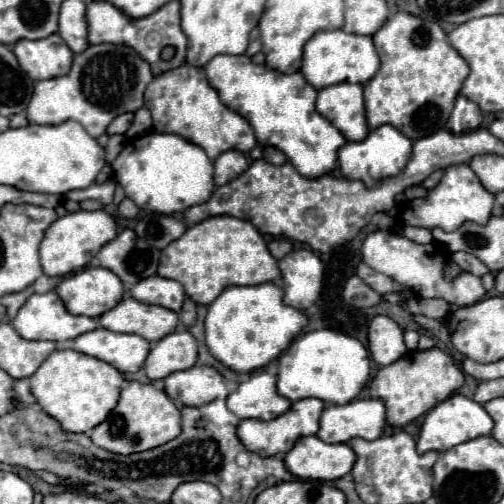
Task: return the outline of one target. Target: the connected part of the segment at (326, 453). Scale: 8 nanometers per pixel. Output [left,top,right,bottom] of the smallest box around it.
[285,436,355,480]

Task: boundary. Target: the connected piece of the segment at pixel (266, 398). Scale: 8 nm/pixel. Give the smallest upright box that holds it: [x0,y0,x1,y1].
[227,370,291,420]

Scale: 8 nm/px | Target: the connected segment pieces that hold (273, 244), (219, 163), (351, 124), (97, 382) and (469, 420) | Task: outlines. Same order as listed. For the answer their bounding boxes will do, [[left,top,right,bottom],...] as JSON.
[[269,240,291,258],[213,152,249,184],[317,82,369,140],[29,350,125,432],[417,394,493,454]]

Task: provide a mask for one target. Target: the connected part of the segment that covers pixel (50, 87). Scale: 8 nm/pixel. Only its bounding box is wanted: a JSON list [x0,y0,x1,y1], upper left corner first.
[27,46,151,138]

